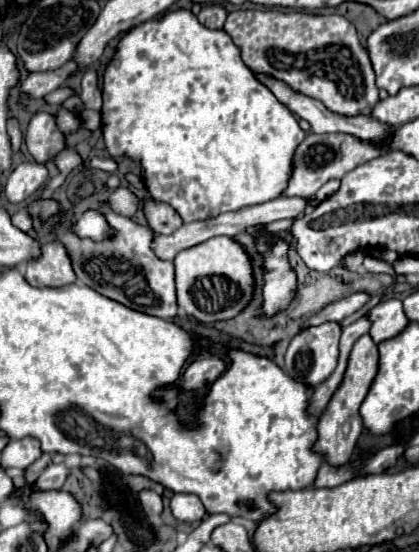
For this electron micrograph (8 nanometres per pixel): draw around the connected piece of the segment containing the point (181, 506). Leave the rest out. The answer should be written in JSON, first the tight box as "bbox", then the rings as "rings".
{"bbox":[171,493,205,521],"rings":[[[177,493],[171,499],[171,511],[179,521],[201,521],[205,517],[205,507],[197,495]]]}

